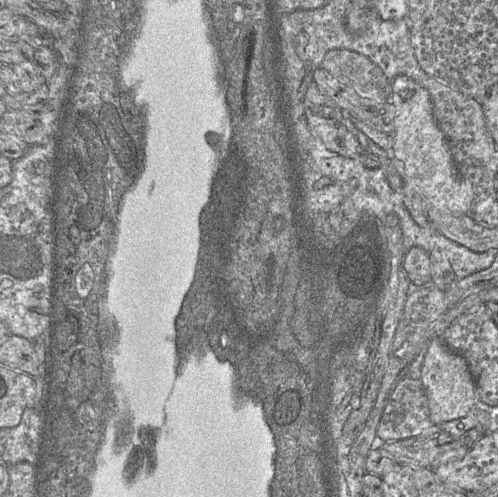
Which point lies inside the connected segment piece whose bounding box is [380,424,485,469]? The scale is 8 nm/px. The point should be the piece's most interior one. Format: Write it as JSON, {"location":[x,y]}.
{"location":[433,447]}

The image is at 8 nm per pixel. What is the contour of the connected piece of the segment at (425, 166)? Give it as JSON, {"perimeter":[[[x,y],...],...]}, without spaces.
{"perimeter":[[[400,75],[393,82],[391,102],[396,109],[393,149],[404,173],[433,207],[452,215],[470,215],[474,204],[473,187],[455,165],[446,137],[435,119],[428,90]]]}

